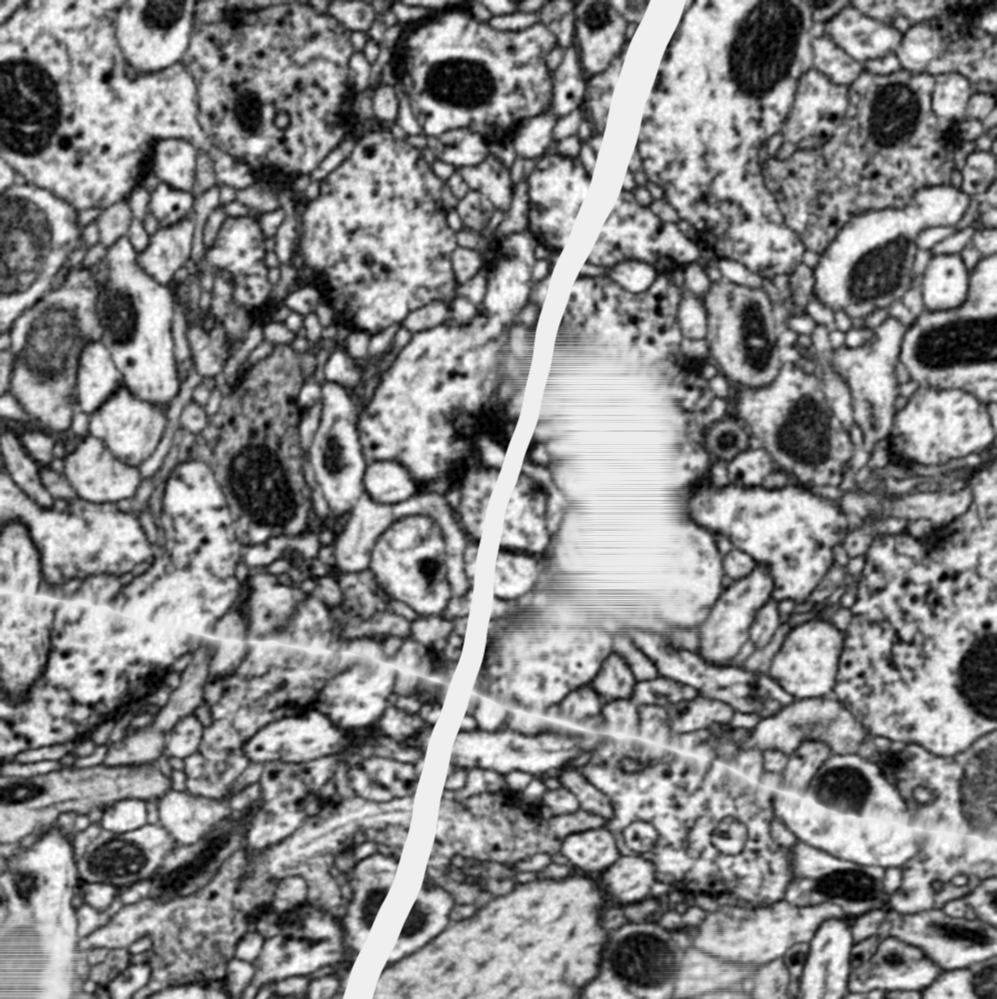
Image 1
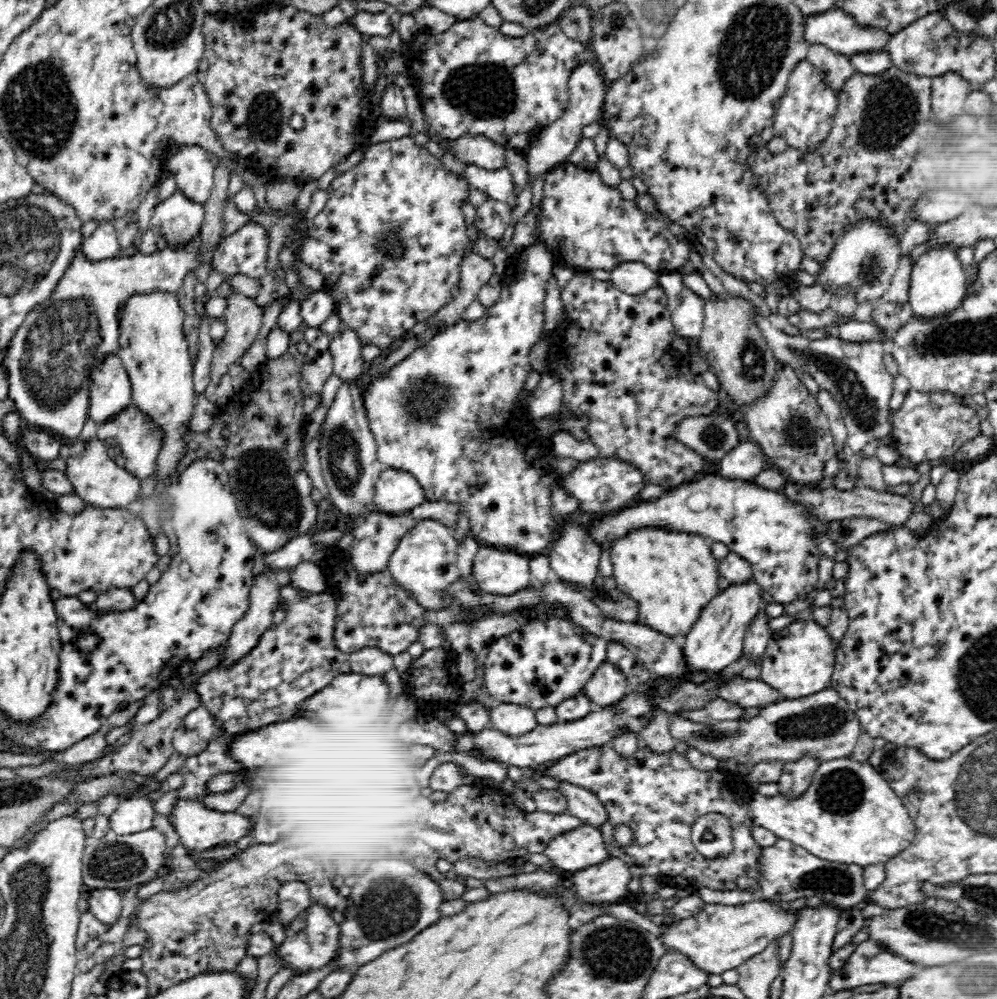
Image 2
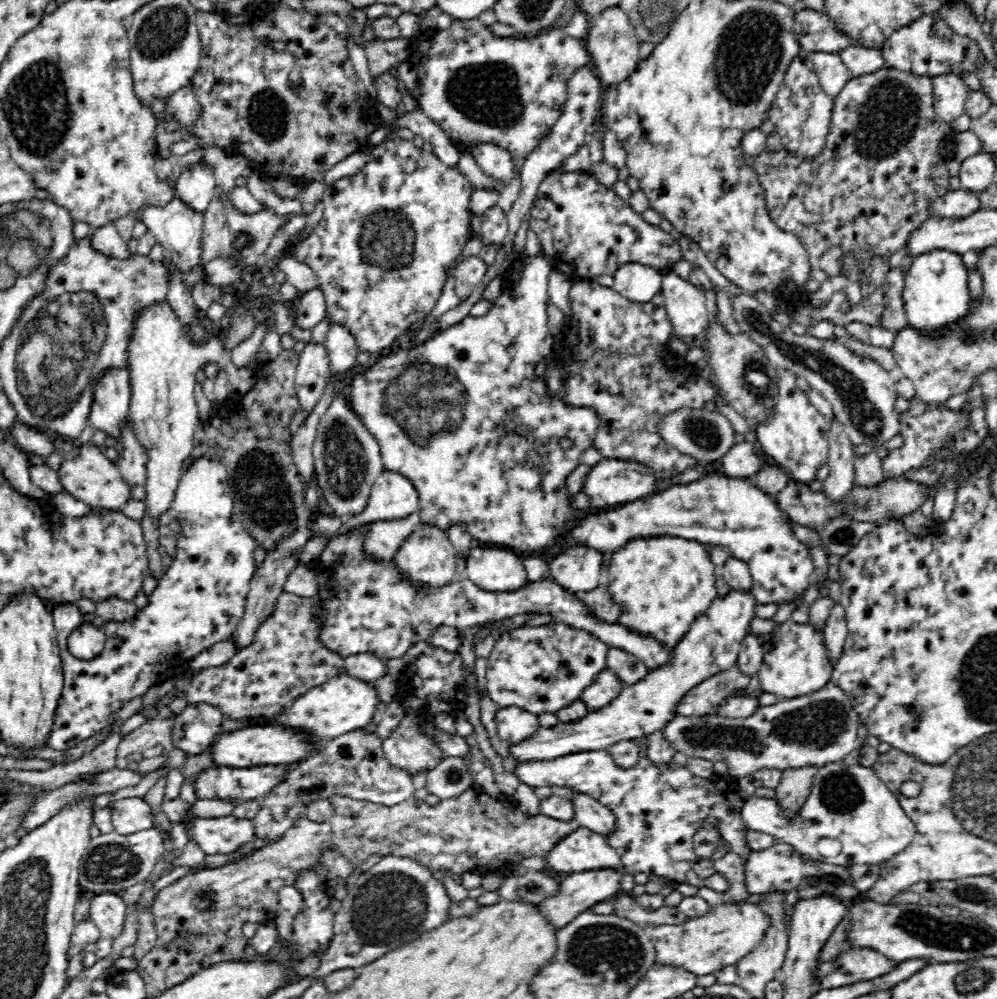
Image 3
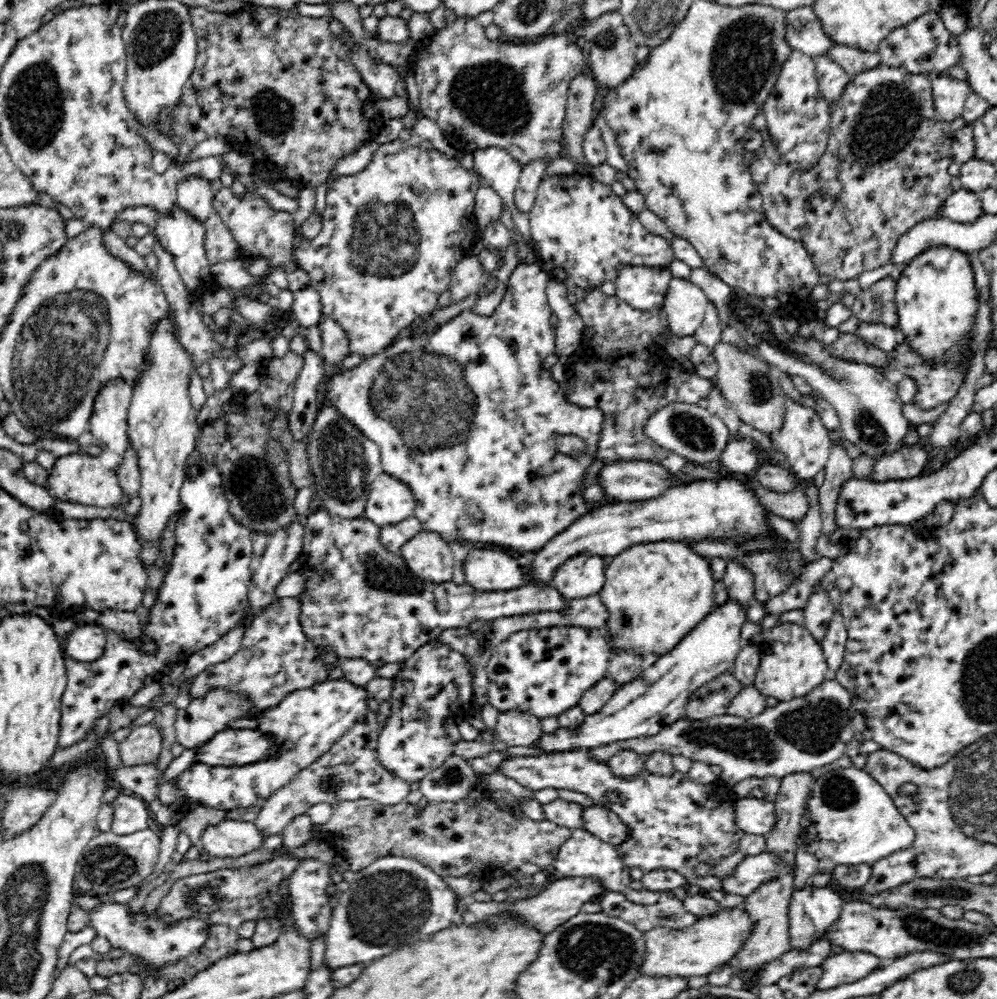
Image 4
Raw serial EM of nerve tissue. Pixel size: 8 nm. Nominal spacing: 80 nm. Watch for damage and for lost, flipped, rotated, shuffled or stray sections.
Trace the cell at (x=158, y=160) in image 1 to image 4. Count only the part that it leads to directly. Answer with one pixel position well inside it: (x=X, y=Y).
(x=194, y=194)

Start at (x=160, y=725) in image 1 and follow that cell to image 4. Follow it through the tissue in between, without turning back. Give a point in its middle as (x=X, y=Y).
(x=143, y=745)

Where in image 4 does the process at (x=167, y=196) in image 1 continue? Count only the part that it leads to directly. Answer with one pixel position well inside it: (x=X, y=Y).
(x=181, y=235)

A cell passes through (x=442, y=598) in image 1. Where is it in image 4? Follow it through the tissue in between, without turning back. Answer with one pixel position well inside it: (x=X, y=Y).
(x=428, y=556)

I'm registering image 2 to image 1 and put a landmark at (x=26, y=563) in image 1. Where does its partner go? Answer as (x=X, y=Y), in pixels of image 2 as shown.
(x=41, y=567)

